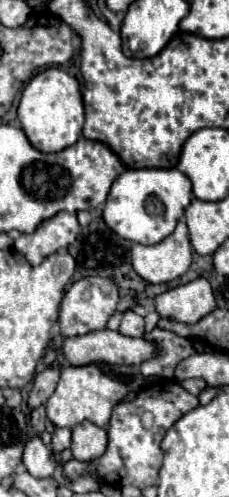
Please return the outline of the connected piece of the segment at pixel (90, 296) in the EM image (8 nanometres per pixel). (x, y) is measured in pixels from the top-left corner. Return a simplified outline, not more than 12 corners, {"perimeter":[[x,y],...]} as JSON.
{"perimeter":[[104,277],[74,281],[60,303],[60,333],[104,329],[118,287]]}

